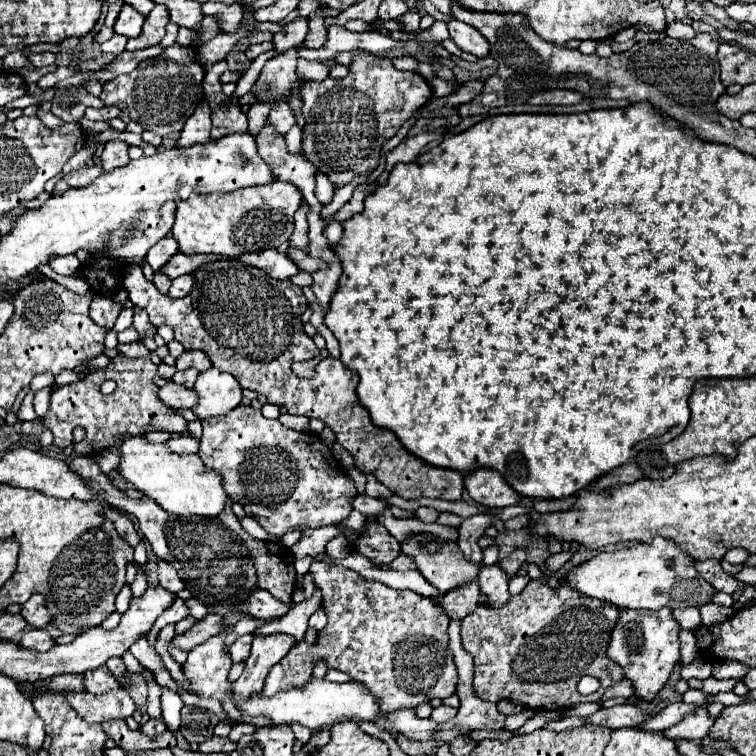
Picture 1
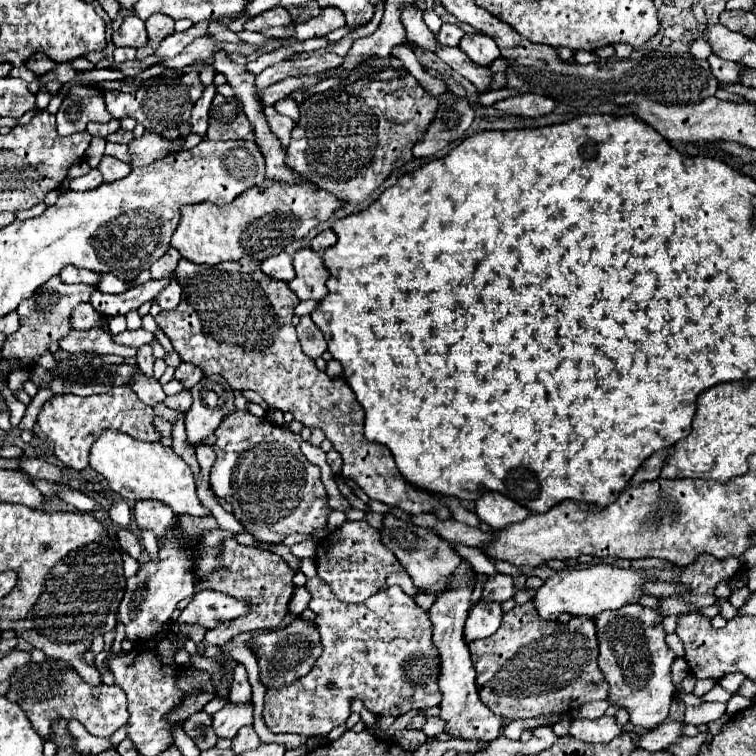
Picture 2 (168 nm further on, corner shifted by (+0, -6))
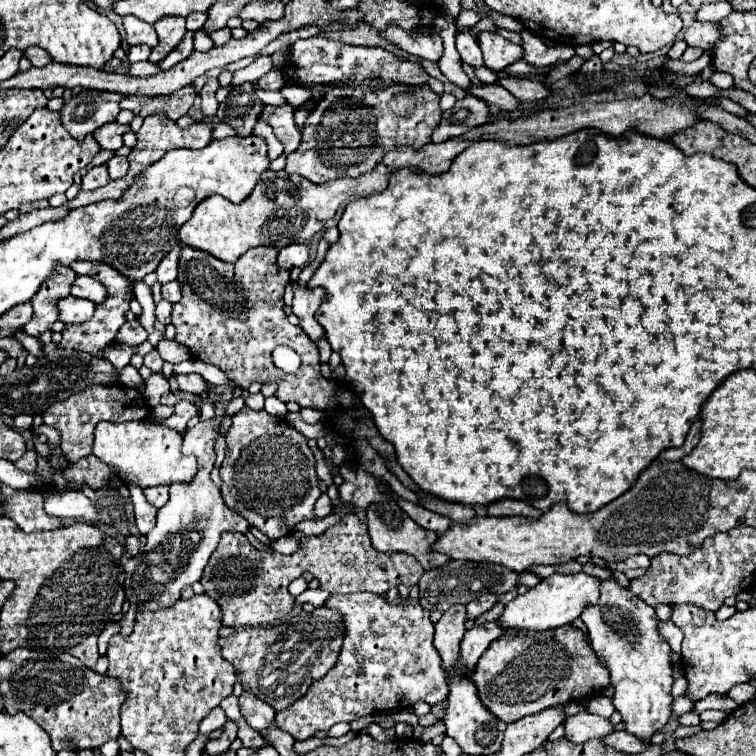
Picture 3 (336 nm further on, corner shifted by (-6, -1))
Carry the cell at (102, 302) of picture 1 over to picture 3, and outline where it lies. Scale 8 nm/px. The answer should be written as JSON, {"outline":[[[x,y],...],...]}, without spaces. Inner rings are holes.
{"outline":[[[67,295],[63,299],[59,299],[59,321],[63,323],[85,323],[87,319],[91,319],[95,311],[95,303],[87,301],[87,299],[77,299],[73,295]]]}

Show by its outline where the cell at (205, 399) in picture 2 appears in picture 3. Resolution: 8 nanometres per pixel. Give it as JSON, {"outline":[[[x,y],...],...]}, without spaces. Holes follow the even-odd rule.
{"outline":[[[215,387],[207,393],[217,407],[217,417],[213,421],[197,423],[187,429],[183,435],[183,453],[197,457],[197,475],[195,481],[187,485],[171,485],[171,497],[167,505],[157,511],[157,525],[147,533],[145,547],[135,557],[123,555],[123,571],[125,571],[125,595],[131,605],[137,605],[139,611],[157,611],[159,607],[169,607],[181,597],[181,589],[193,585],[201,579],[201,573],[215,551],[221,533],[245,533],[249,531],[249,523],[239,517],[239,513],[231,511],[219,489],[209,479],[211,469],[215,465],[215,431],[225,419],[225,405],[233,397],[233,387]]]}

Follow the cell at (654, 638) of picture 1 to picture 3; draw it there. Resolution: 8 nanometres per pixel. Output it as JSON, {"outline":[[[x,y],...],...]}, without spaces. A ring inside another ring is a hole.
{"outline":[[[611,577],[611,579],[601,581],[599,601],[595,605],[587,605],[583,609],[581,621],[589,629],[589,639],[591,639],[595,653],[607,661],[607,669],[611,673],[611,683],[615,685],[613,705],[621,713],[621,721],[625,723],[625,731],[643,739],[645,743],[649,743],[653,733],[657,733],[669,721],[671,701],[673,701],[673,697],[671,697],[673,677],[671,677],[671,659],[669,659],[671,649],[663,641],[663,637],[659,637],[659,633],[657,633],[659,621],[655,617],[655,609],[649,607],[645,601],[641,601],[637,595],[633,595],[627,587],[621,587],[617,583],[617,579]]]}

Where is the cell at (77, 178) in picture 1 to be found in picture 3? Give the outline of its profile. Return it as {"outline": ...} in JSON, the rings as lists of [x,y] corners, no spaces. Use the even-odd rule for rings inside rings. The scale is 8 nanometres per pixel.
{"outline":[[[99,165],[99,167],[93,167],[87,171],[87,175],[83,177],[83,183],[81,183],[81,189],[97,189],[97,187],[103,187],[109,183],[109,175],[107,175],[107,165]]]}

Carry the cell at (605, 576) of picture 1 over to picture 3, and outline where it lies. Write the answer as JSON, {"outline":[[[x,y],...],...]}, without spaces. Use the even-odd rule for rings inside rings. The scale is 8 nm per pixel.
{"outline":[[[575,573],[575,575],[551,575],[541,579],[541,583],[533,589],[527,589],[527,593],[517,595],[513,601],[509,601],[497,619],[497,625],[503,631],[515,629],[515,631],[545,631],[545,629],[557,629],[563,625],[573,623],[583,607],[589,603],[597,603],[599,599],[599,585],[601,579],[585,575],[585,573]]]}

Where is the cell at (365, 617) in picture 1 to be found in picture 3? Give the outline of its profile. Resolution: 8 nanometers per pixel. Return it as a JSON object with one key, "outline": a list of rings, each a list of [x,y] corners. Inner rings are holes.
{"outline":[[[335,593],[327,607],[337,609],[347,627],[339,661],[321,681],[311,685],[305,697],[277,713],[275,723],[281,731],[287,731],[295,741],[305,741],[339,721],[355,721],[377,711],[407,709],[417,701],[435,705],[447,699],[449,687],[439,651],[433,645],[433,623],[429,611],[421,609],[417,601],[401,599],[401,603],[391,605],[375,593]]]}

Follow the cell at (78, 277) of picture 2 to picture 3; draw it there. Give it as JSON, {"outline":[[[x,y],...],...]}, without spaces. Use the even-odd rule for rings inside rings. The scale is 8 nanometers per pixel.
{"outline":[[[75,261],[75,263],[71,263],[71,269],[77,275],[89,275],[89,277],[101,281],[103,287],[107,289],[107,301],[103,301],[103,305],[97,305],[93,317],[89,321],[85,321],[83,325],[69,325],[69,327],[65,325],[63,339],[59,341],[57,347],[77,349],[77,351],[85,351],[93,357],[103,357],[103,349],[115,341],[119,327],[125,323],[125,313],[129,311],[129,301],[133,299],[131,281],[129,281],[129,277],[123,277],[119,271],[111,269],[111,265],[103,265],[101,261]]]}

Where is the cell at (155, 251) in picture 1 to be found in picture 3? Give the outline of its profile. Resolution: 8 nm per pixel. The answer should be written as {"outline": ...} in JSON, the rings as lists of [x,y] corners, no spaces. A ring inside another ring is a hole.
{"outline":[[[175,245],[175,249],[171,249],[163,261],[159,263],[157,267],[157,281],[159,283],[169,283],[169,281],[175,281],[177,279],[177,261],[179,261],[179,251],[181,251],[181,245]]]}

